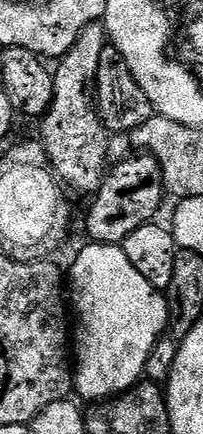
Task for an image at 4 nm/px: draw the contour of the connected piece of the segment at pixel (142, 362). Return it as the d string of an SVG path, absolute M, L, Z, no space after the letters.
M93 242L86 246L80 249L71 275L69 271L69 303L73 308L73 391L80 400L106 401L124 395L144 378L149 353L153 353L153 345L169 327L167 301L160 288L149 285L149 281L133 269L122 246Z

